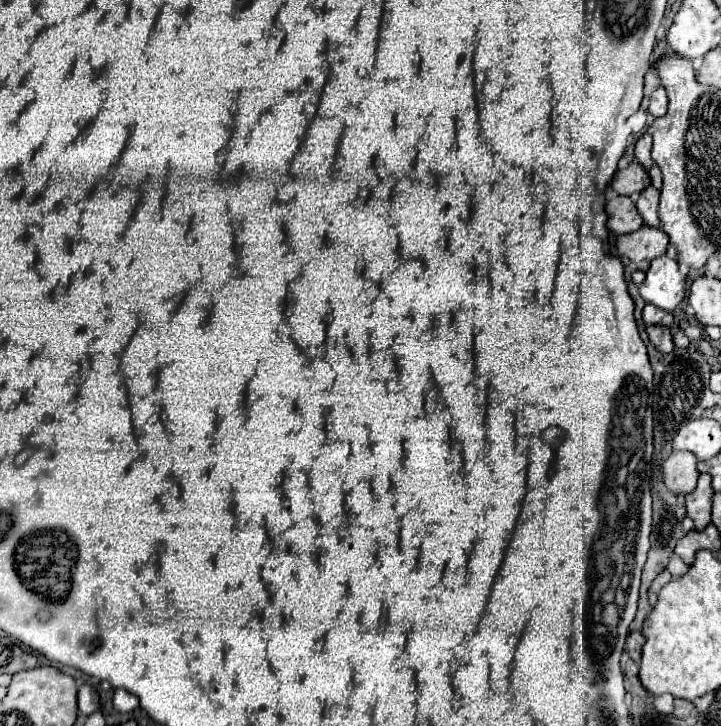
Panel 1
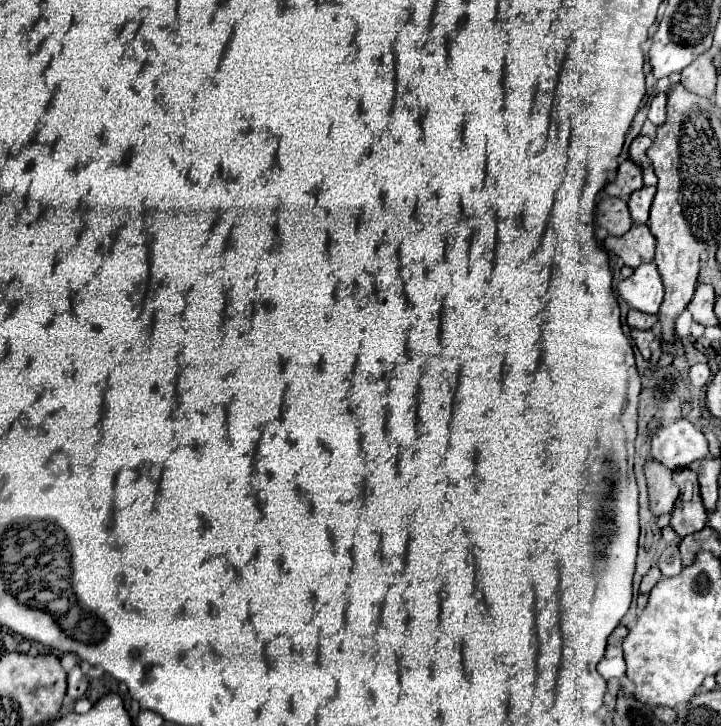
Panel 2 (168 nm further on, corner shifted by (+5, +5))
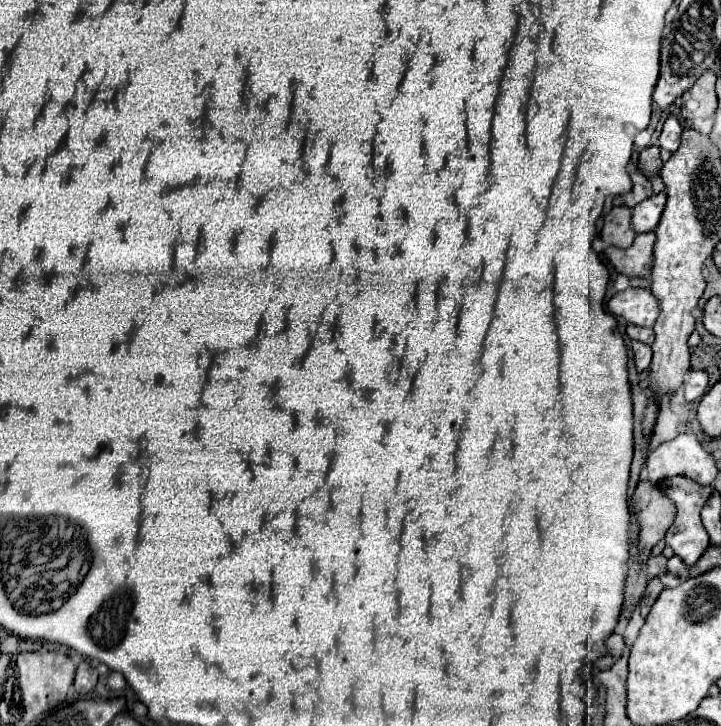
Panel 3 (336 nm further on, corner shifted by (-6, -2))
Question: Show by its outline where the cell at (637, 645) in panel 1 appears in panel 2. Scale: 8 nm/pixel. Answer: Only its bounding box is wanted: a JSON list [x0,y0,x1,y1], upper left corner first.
[606,626,628,658]

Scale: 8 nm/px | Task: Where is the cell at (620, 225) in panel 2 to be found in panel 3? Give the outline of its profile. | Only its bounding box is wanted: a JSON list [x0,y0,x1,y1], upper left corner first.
[601,207,635,249]

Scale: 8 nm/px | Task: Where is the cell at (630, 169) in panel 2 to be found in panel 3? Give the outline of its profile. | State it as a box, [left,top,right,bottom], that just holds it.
[613,171,653,207]

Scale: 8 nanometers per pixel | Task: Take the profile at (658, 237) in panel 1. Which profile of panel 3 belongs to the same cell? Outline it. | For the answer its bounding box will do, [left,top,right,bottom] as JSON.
[605,233,655,277]

